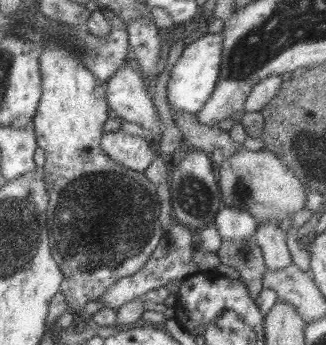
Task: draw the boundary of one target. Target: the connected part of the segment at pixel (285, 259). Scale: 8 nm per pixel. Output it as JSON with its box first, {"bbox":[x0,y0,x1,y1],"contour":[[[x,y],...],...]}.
{"bbox":[253,220,292,272],"contour":[[[263,220],[257,224],[253,240],[260,248],[266,271],[276,272],[292,264],[290,254],[285,244],[284,231],[278,228],[276,221]]]}

